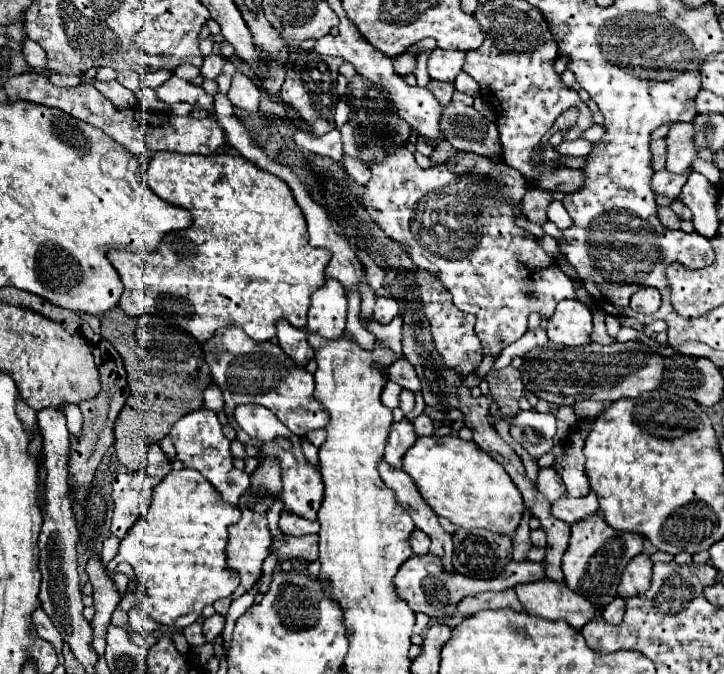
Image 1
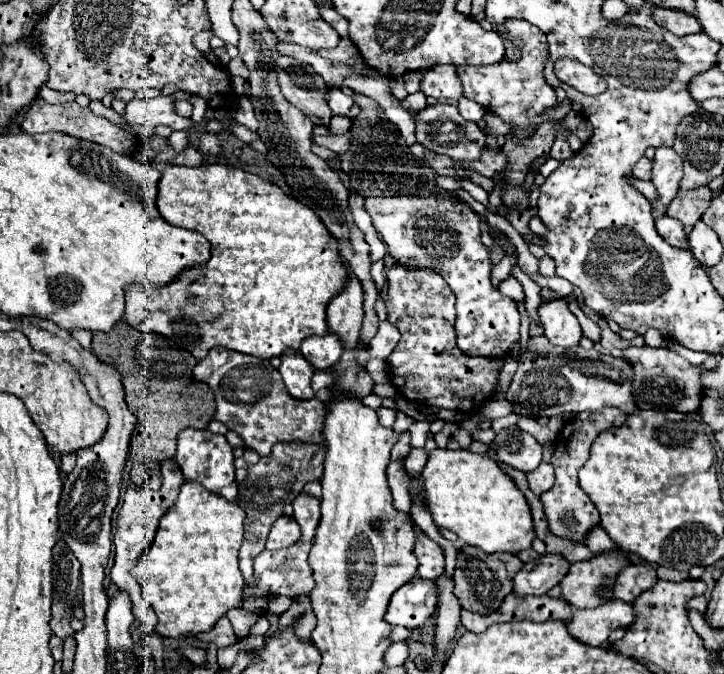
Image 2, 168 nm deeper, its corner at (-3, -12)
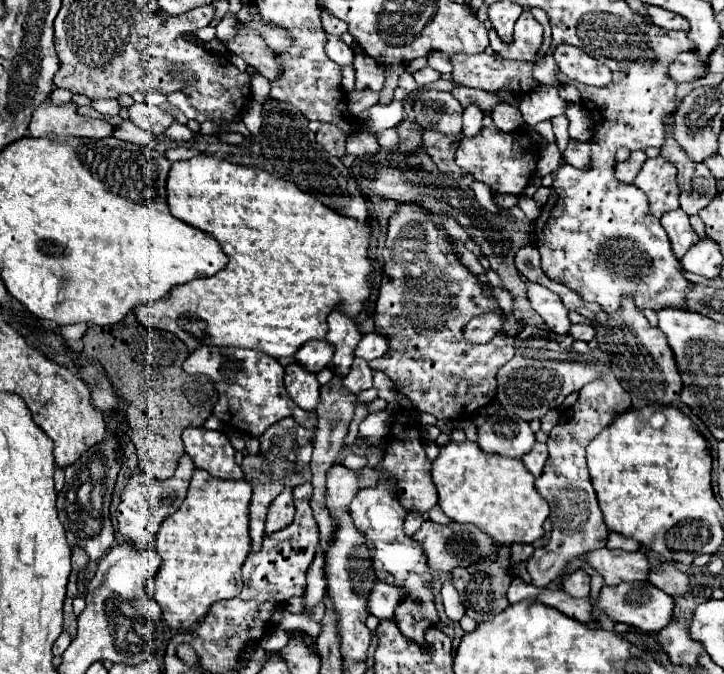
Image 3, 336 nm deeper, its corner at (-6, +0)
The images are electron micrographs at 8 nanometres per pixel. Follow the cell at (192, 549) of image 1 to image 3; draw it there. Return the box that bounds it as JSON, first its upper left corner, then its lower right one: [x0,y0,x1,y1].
[154,470,252,630]

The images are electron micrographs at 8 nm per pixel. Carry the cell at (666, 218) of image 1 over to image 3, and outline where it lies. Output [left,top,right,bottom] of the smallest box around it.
[660,210,698,260]

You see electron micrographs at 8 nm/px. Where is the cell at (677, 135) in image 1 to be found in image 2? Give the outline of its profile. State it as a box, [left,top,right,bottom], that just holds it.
[651,146,683,214]

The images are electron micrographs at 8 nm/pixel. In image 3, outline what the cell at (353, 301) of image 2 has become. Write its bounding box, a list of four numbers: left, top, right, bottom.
[326,310,362,376]

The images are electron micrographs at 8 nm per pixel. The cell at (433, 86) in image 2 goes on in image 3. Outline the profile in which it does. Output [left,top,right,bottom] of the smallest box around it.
[414,66,440,86]

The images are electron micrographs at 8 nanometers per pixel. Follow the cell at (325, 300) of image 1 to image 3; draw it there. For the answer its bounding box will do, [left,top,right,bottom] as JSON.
[294,340,330,374]

